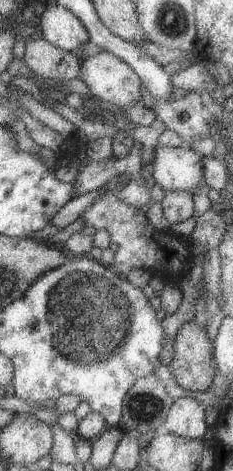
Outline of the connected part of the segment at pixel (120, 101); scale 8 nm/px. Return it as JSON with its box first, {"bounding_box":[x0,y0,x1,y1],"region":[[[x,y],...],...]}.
{"bounding_box":[80,50,141,108],"region":[[[103,50],[80,63],[81,80],[109,108],[129,108],[141,100],[141,78],[115,54]]]}

